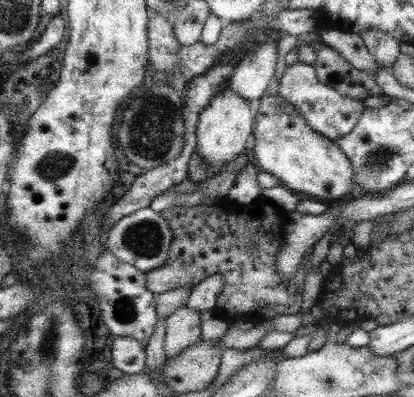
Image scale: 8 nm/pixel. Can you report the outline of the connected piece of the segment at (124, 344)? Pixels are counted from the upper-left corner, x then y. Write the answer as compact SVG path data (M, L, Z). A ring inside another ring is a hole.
M133 336L115 337L111 357L112 364L126 375L145 370L147 361L145 346Z

